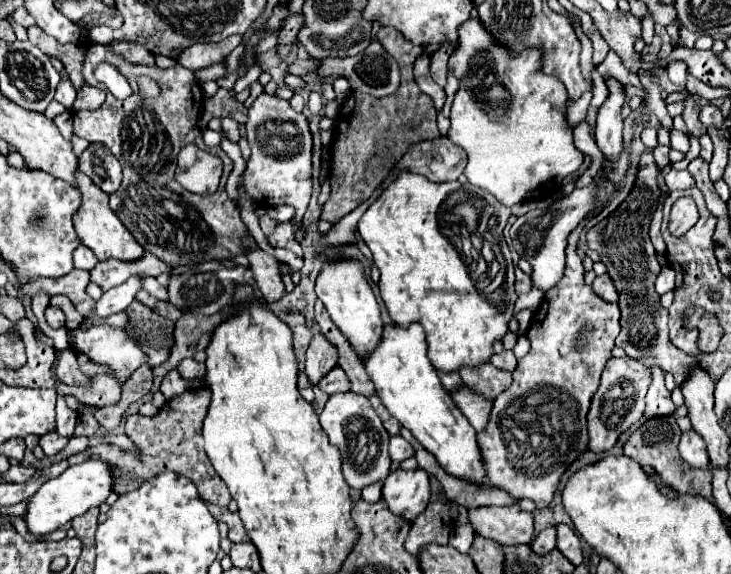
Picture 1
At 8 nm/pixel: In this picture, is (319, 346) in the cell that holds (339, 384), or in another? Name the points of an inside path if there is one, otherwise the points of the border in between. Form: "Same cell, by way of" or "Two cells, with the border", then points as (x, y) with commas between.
Two cells, with the border (316, 387), (317, 384), (320, 382), (320, 379), (324, 377), (326, 373), (329, 373), (338, 364)

